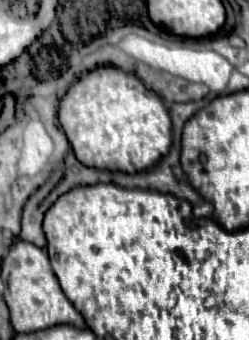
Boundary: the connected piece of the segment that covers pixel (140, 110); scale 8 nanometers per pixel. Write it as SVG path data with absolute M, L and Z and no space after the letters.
M99 67L89 71L79 81L75 81L59 103L59 121L71 143L75 157L83 165L95 169L135 175L159 163L161 157L165 157L171 147L171 117L161 97L149 91L139 77L135 77L133 73L125 73L117 67Z

